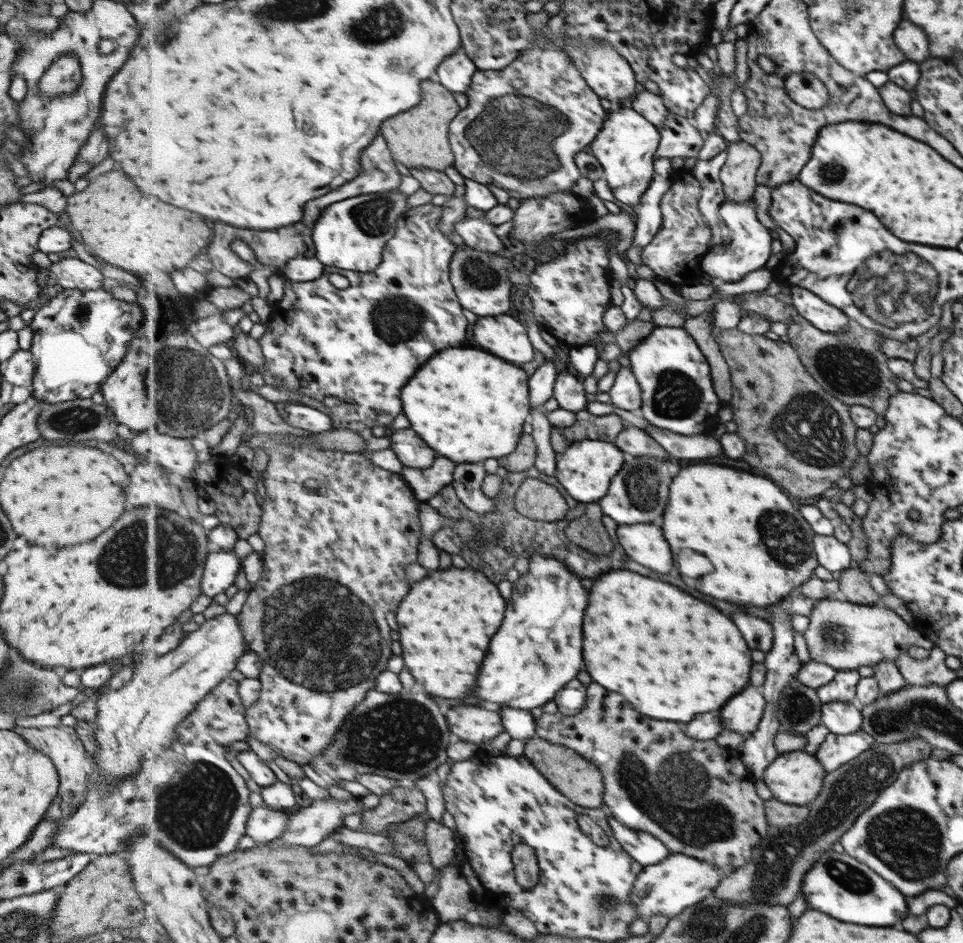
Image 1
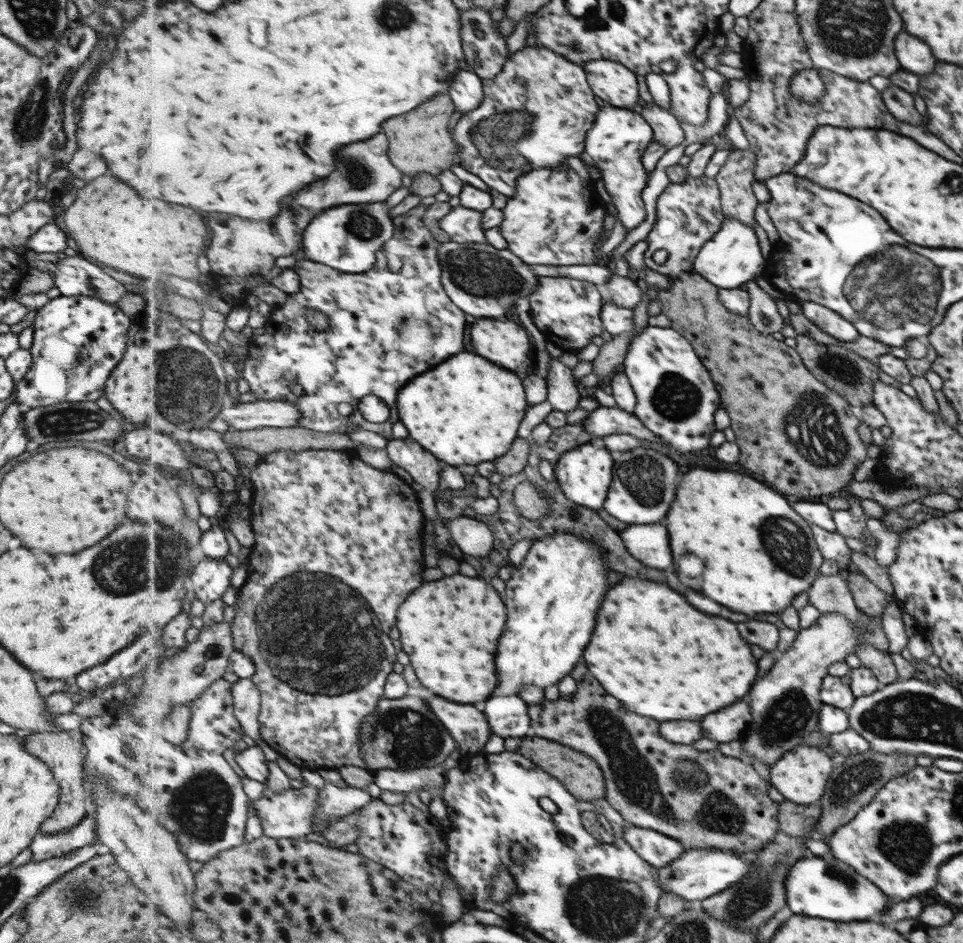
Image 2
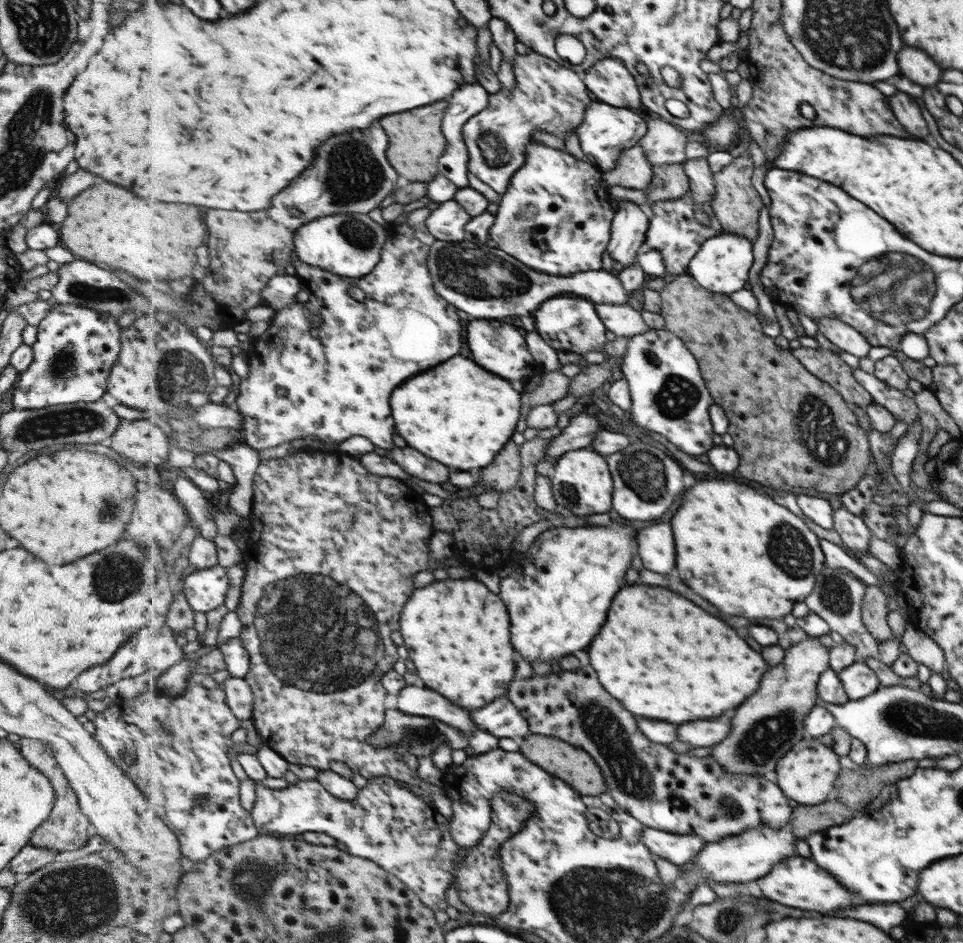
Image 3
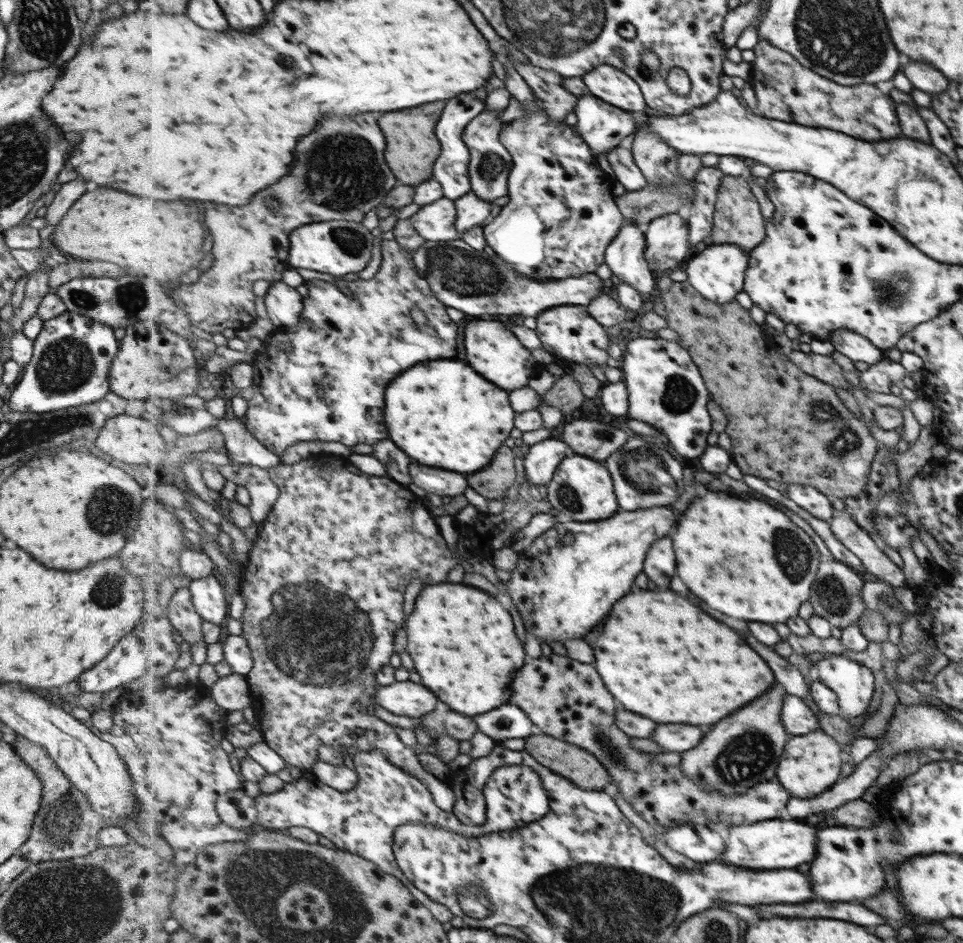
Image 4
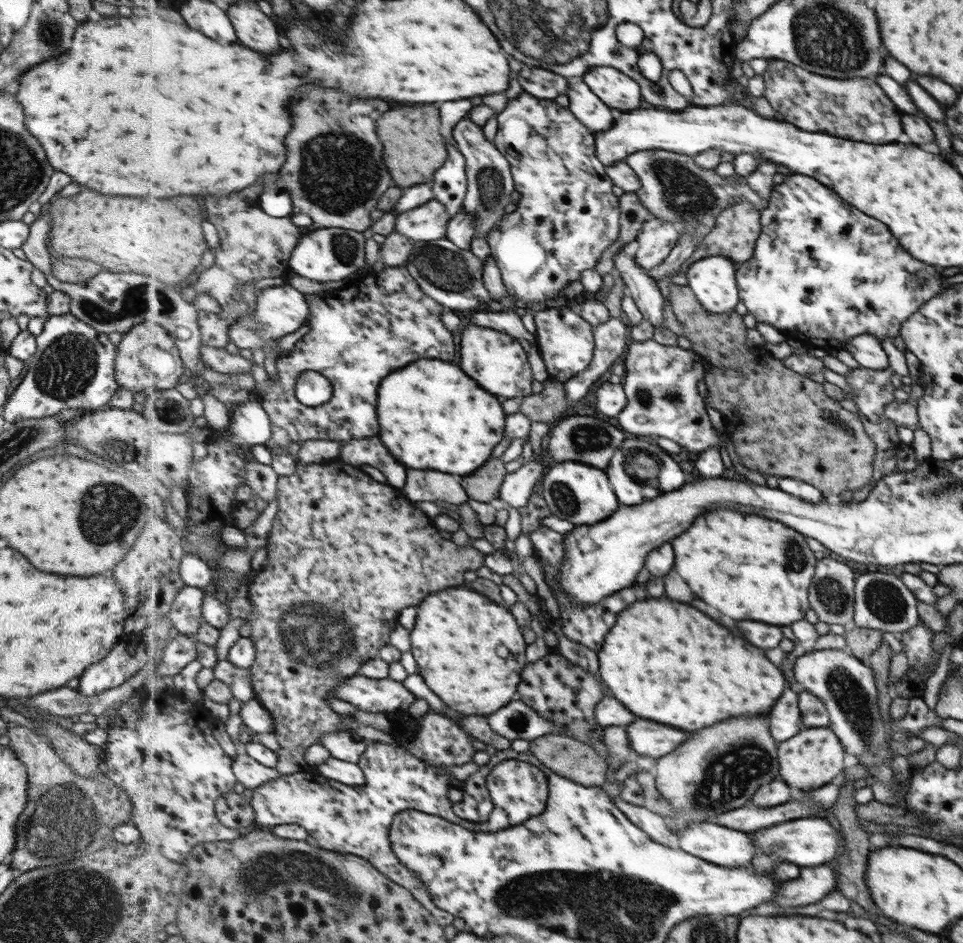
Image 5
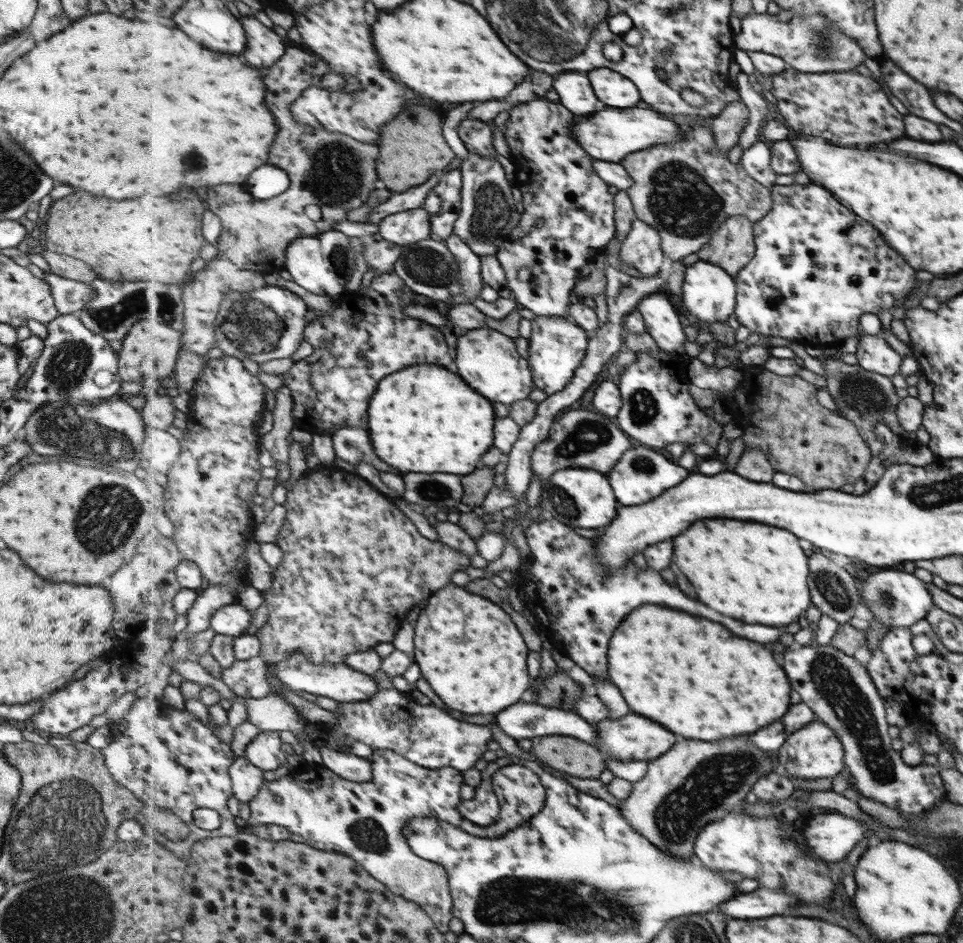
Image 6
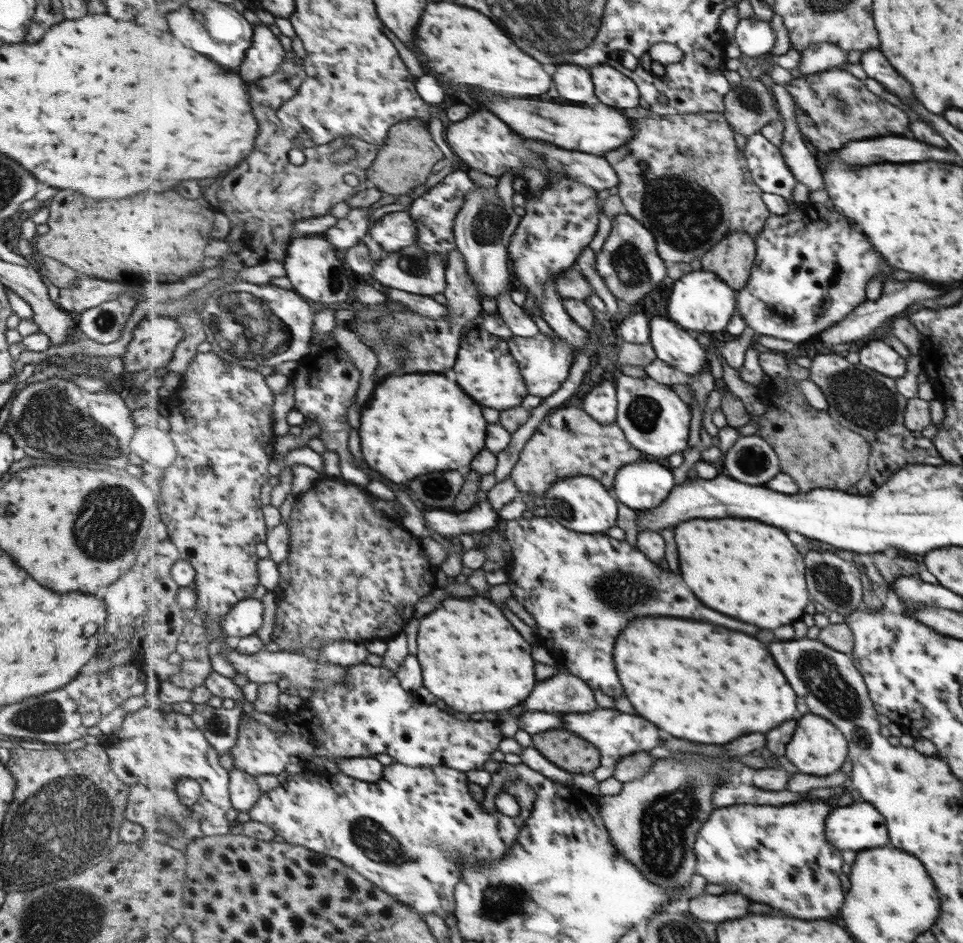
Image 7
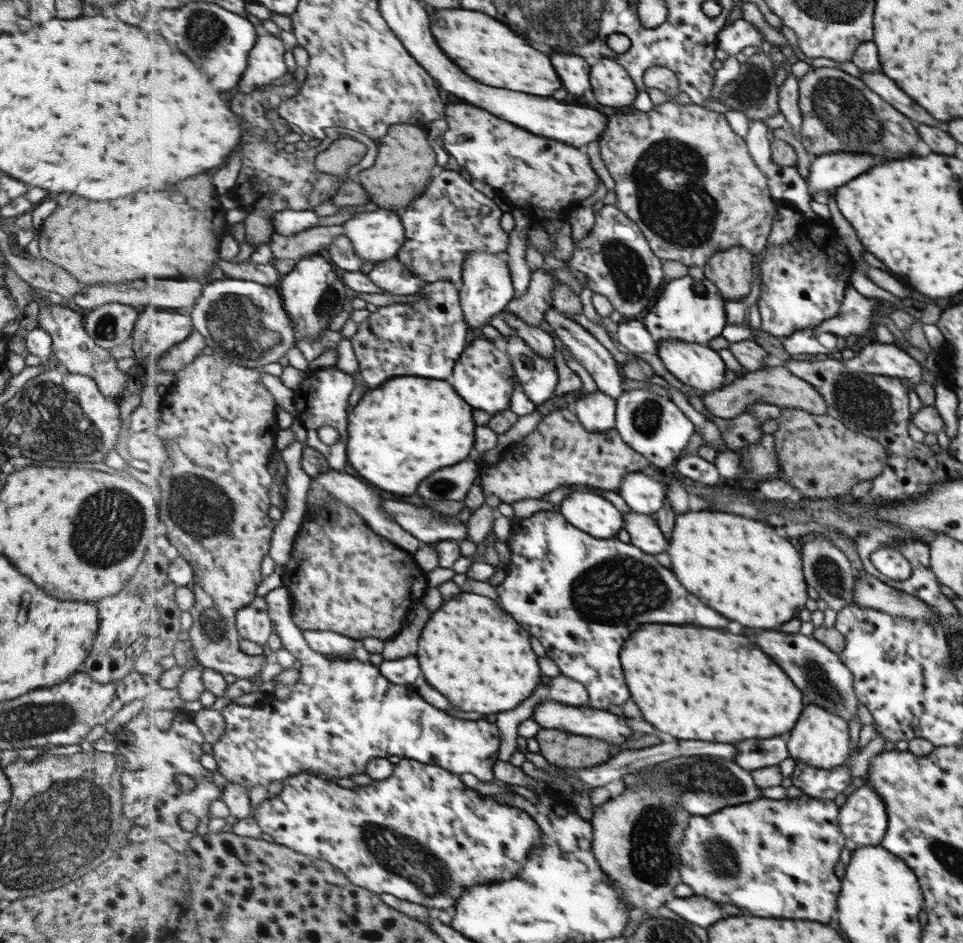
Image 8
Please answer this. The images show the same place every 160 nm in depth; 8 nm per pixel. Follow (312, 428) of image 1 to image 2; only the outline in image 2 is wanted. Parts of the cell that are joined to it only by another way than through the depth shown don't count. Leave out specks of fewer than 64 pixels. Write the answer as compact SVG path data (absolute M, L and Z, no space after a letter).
M257 400L222 408L219 418L235 430L255 430L263 427L297 427L304 418L299 407L285 401Z

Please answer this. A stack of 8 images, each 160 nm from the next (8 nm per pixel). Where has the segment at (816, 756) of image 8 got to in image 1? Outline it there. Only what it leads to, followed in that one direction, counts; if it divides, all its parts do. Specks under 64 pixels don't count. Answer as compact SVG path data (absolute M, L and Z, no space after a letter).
M803 750L791 751L779 754L764 772L763 781L772 791L773 798L785 804L805 806L813 802L820 794L825 783L825 769L814 755Z

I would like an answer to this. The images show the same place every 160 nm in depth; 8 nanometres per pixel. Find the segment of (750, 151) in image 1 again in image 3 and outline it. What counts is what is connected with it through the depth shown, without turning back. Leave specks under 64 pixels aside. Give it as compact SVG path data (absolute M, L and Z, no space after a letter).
M735 157L733 162L721 172L714 173L716 195L712 200L712 207L723 225L725 233L735 233L749 240L756 241L760 235L763 202L759 192L755 190L751 178L755 170L755 161L751 157Z

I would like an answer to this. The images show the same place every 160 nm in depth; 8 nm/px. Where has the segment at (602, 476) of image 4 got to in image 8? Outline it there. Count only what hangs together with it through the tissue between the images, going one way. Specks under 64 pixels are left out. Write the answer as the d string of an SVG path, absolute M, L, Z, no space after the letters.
M576 490L569 493L559 504L559 508L566 516L566 519L574 524L577 528L583 529L583 532L590 533L593 537L599 539L617 538L618 532L626 528L625 520L623 520L623 514L603 496L597 494L591 494L591 492L585 490Z

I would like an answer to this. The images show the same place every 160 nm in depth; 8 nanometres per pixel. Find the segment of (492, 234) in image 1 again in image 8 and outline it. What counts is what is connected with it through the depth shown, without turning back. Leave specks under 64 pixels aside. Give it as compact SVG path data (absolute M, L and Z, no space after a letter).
M395 209L375 210L365 212L345 222L346 235L352 240L357 254L374 265L397 258L408 238L402 217L397 216Z

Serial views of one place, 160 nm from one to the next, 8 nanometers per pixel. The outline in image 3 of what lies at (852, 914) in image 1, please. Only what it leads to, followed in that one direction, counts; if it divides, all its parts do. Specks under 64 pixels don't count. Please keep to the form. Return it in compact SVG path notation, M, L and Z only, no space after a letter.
M793 856L773 867L773 872L756 881L757 886L761 886L761 892L769 896L775 902L781 902L783 906L791 908L801 908L809 912L819 912L819 914L831 914L835 910L845 910L853 906L853 894L847 892L839 880L834 879L829 872L817 868L818 865L808 858Z

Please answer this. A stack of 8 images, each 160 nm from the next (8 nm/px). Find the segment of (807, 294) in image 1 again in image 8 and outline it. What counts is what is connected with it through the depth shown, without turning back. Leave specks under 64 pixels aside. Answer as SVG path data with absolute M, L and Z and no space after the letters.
M875 342L856 350L855 357L842 360L849 372L889 376L891 378L919 379L923 367L895 344Z

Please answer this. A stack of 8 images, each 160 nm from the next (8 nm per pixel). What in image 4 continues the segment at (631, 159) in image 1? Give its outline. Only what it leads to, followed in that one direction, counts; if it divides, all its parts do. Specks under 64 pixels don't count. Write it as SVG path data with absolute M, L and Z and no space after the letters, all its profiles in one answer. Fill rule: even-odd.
M592 93L578 98L577 129L595 156L605 154L638 131L637 124L627 109L601 100ZM627 221L606 252L606 264L622 281L635 287L644 296L645 303L653 300L655 276L646 257L644 227Z

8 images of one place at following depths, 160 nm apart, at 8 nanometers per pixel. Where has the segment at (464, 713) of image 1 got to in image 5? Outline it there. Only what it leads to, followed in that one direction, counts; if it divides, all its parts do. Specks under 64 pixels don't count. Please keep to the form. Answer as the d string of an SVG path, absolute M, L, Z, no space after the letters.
M361 674L337 682L332 693L335 698L349 702L358 709L374 713L406 711L417 702L417 696L409 692L403 682L391 678L378 680Z

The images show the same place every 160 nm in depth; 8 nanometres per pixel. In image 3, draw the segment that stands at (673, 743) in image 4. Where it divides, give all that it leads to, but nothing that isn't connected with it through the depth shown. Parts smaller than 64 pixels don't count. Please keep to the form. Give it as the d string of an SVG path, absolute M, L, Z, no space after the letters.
M719 716L719 720L697 720L679 726L678 740L695 747L715 746L730 736L731 731L731 716Z

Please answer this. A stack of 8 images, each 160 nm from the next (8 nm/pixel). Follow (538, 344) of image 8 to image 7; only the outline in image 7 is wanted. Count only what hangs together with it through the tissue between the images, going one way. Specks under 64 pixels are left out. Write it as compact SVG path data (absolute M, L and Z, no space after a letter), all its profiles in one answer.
M512 291L501 293L497 299L499 316L507 324L513 335L533 337L539 334L539 328L533 321L531 312L527 314L521 306L515 304Z

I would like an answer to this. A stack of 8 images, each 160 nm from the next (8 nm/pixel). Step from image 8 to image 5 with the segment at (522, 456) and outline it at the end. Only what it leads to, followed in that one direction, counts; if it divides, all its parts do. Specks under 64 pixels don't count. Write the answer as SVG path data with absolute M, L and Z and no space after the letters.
M573 415L565 417L559 423L550 428L548 434L549 456L553 458L554 463L565 461L577 461L588 465L594 465L597 468L607 468L613 454L621 448L621 444L627 440L627 434L619 430L617 426L588 415Z

